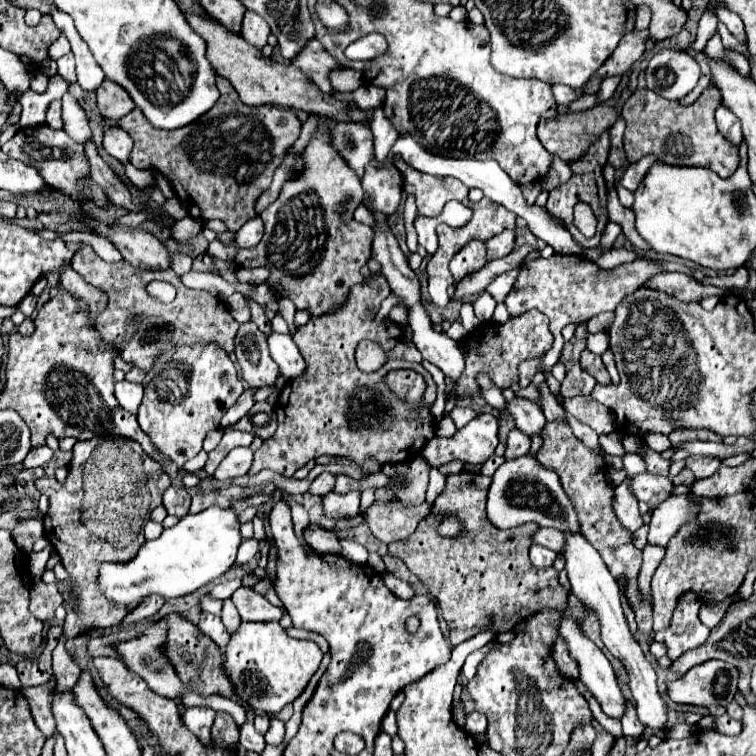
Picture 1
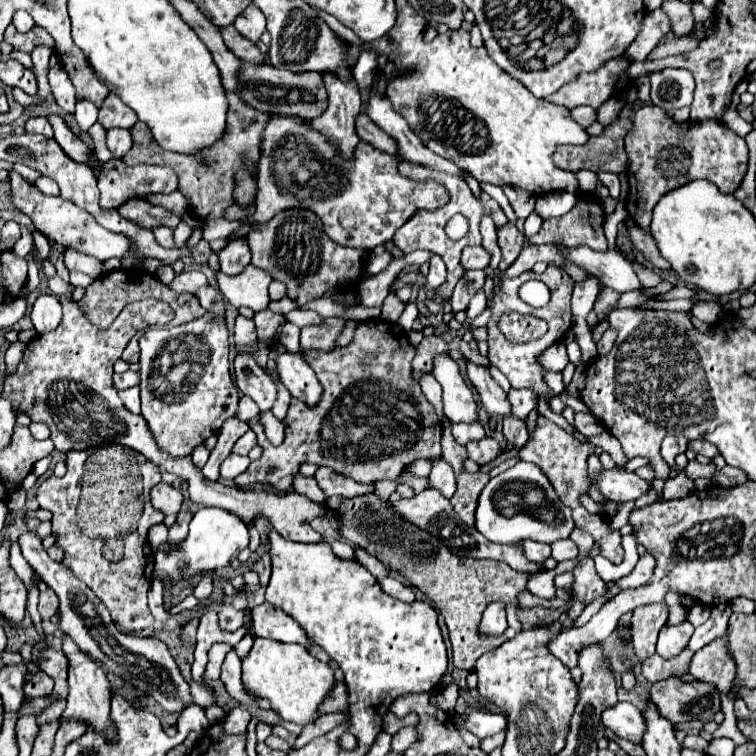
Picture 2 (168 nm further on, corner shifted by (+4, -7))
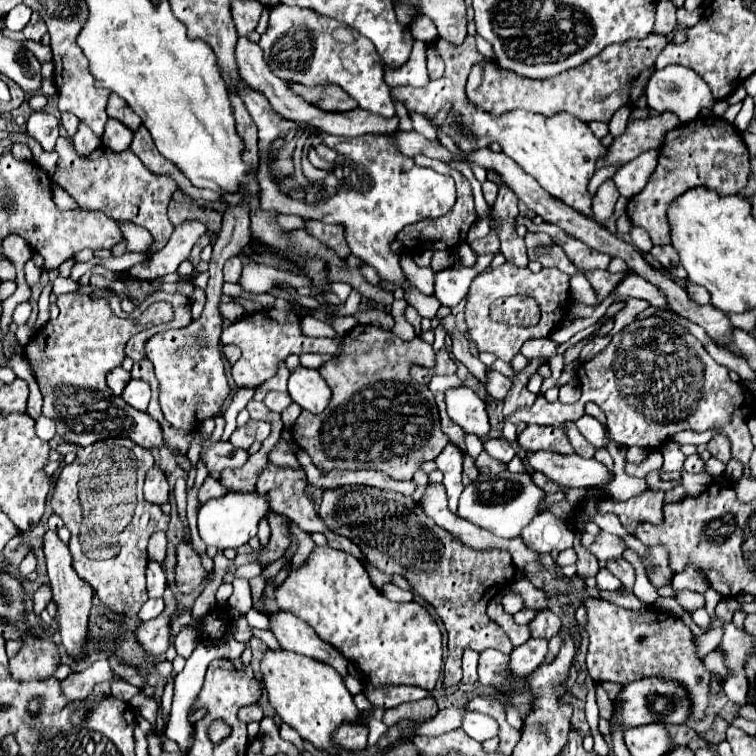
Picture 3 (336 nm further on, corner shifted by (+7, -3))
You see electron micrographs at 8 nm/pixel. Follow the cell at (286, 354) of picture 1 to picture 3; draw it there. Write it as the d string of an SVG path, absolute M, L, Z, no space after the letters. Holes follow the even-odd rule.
M298 366L290 372L288 394L296 404L312 414L322 412L330 402L330 388L324 378L318 374L318 370L304 366Z

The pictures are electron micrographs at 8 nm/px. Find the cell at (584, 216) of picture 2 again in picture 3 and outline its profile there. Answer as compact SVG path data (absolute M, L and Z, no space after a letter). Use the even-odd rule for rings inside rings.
M558 238L554 240L564 252L566 256L578 266L578 268L584 268L584 270L590 270L590 268L600 268L600 270L606 270L608 268L608 262L610 262L610 256L598 252L598 250L592 250L590 246L586 246L584 242L576 240L576 238Z

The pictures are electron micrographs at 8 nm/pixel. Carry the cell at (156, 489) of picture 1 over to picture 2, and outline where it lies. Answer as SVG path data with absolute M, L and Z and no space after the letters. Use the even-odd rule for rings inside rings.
M71 450L67 452L67 474L63 478L51 476L49 480L41 482L37 492L37 502L41 508L53 512L53 532L57 532L57 546L65 550L63 564L81 580L85 582L109 608L113 622L121 630L143 630L153 626L153 616L147 608L147 592L151 586L153 576L153 552L147 542L147 532L151 526L163 522L163 514L155 510L149 502L149 490L155 486L161 478L159 468L153 466L145 456L141 456L141 482L145 482L145 506L141 506L141 526L129 534L129 542L125 542L125 554L117 558L117 562L109 562L105 554L101 554L101 542L93 542L93 538L85 538L81 534L81 526L77 526L77 486L81 486L81 470L85 470L85 458L89 458L89 450Z

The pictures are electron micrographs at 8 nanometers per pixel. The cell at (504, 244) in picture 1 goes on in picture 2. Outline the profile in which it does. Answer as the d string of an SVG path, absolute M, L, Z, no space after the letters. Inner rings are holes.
M507 222L505 226L499 226L497 228L497 236L499 236L499 246L501 246L501 252L503 252L503 258L501 258L501 264L499 264L499 270L503 272L509 264L513 264L523 248L523 242L525 242L525 236L523 232L517 230L515 222Z

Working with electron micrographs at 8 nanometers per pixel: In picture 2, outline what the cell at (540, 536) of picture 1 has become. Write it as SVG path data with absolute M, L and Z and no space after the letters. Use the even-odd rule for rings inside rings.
M557 540L557 542L553 542L553 558L557 560L557 562L563 562L563 560L571 560L571 558L575 558L579 554L579 546L573 542L573 540Z

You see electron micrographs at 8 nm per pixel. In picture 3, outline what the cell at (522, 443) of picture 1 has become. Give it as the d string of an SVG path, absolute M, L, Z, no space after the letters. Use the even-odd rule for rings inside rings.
M530 360L530 364L526 366L524 372L516 372L514 376L514 386L510 390L510 394L504 398L504 410L502 410L502 416L504 420L510 418L518 408L524 408L524 406L532 406L532 402L536 400L536 394L528 392L526 388L526 382L528 382L528 376L534 374L538 370L538 366L542 364L542 360Z

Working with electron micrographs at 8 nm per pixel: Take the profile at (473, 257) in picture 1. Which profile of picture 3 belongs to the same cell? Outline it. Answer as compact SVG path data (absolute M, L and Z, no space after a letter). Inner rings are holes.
M490 232L486 238L470 242L470 248L474 254L496 254L500 252L500 240L494 232Z

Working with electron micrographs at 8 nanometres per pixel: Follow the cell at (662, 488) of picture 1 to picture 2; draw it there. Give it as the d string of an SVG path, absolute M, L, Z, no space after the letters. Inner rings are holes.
M623 468L601 470L599 474L589 474L591 482L597 484L599 492L613 502L631 502L649 490L649 482L639 478L635 472Z

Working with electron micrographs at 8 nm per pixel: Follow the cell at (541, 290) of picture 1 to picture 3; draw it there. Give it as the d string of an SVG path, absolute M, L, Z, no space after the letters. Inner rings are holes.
M504 262L502 266L498 266L494 270L484 270L482 274L478 274L474 278L474 282L468 290L468 296L466 296L466 324L468 324L470 338L476 342L480 352L490 352L504 362L512 362L512 358L520 352L520 348L526 340L546 338L546 336L550 336L550 332L556 326L562 324L564 304L566 304L566 274L562 274L560 270L554 270L554 268L542 268L538 274L534 274L528 268L516 268L516 266L510 266L508 262ZM514 294L526 294L538 302L540 314L542 314L538 326L532 326L532 328L506 326L506 324L492 322L488 318L490 304L496 298L514 296Z

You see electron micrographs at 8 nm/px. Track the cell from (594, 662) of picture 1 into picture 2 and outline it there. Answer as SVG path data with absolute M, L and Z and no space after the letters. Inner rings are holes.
M617 702L615 706L611 706L603 712L601 720L619 738L627 738L633 744L641 744L641 734L645 734L645 720L633 704Z

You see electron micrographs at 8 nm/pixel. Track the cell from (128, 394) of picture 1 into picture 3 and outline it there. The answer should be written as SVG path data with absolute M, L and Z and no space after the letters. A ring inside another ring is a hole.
M130 380L122 392L122 400L128 402L130 406L134 406L136 410L144 412L150 402L150 386L142 380Z

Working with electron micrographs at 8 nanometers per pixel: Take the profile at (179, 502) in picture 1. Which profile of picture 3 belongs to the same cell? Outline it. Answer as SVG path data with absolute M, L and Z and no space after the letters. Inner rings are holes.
M154 466L148 474L146 474L146 480L144 480L144 498L152 504L164 504L168 502L170 498L170 484L164 476L164 472Z

